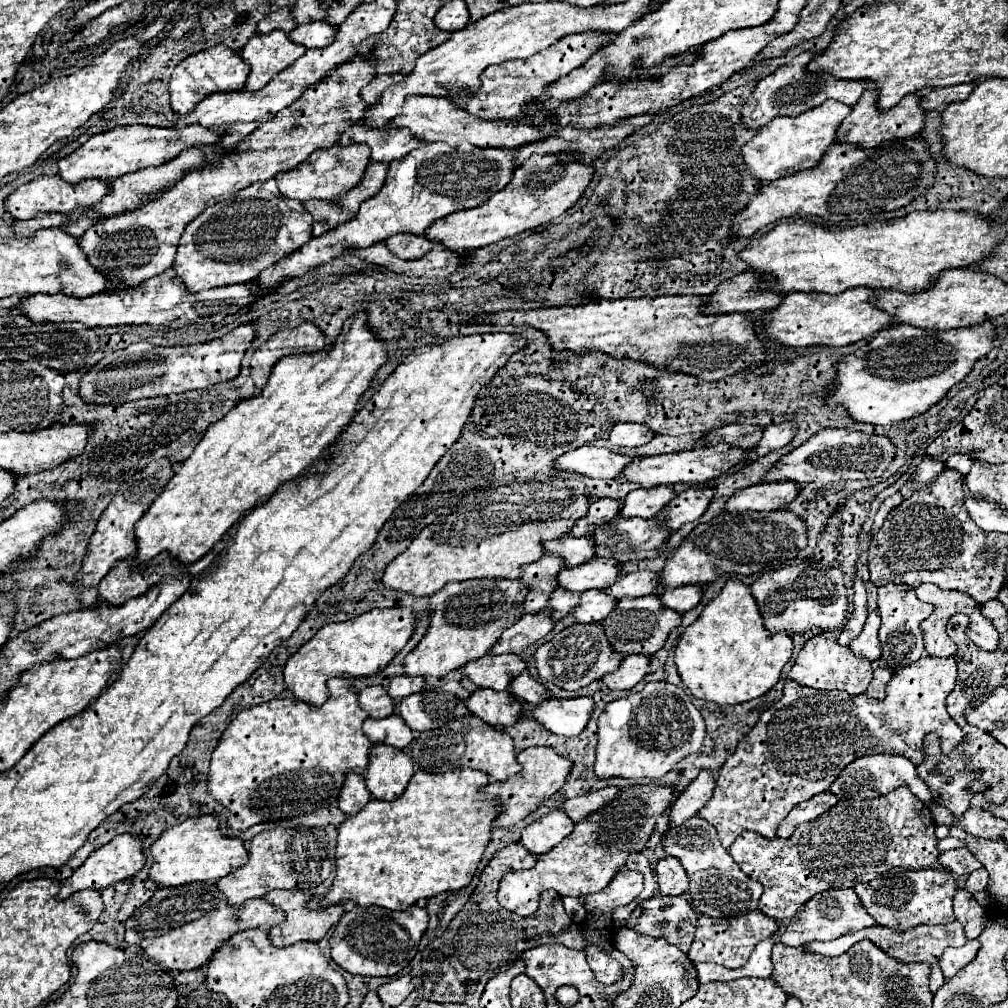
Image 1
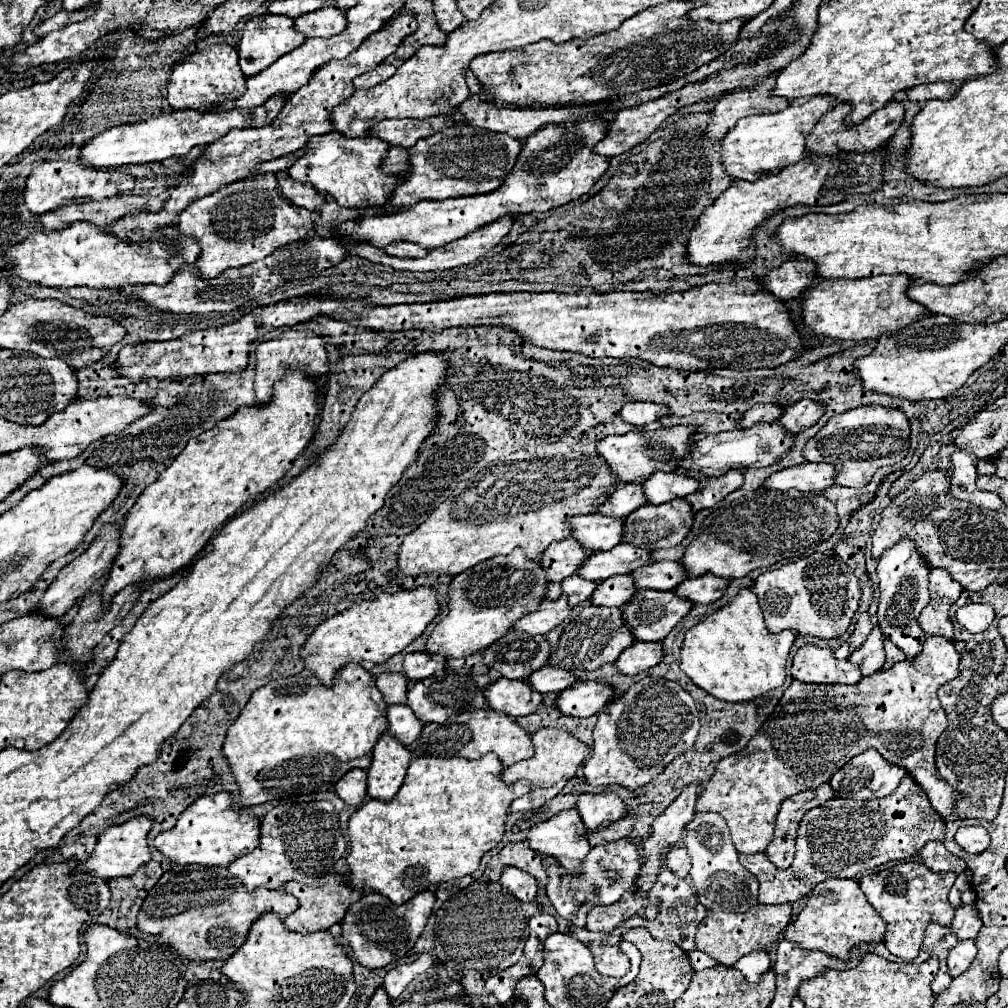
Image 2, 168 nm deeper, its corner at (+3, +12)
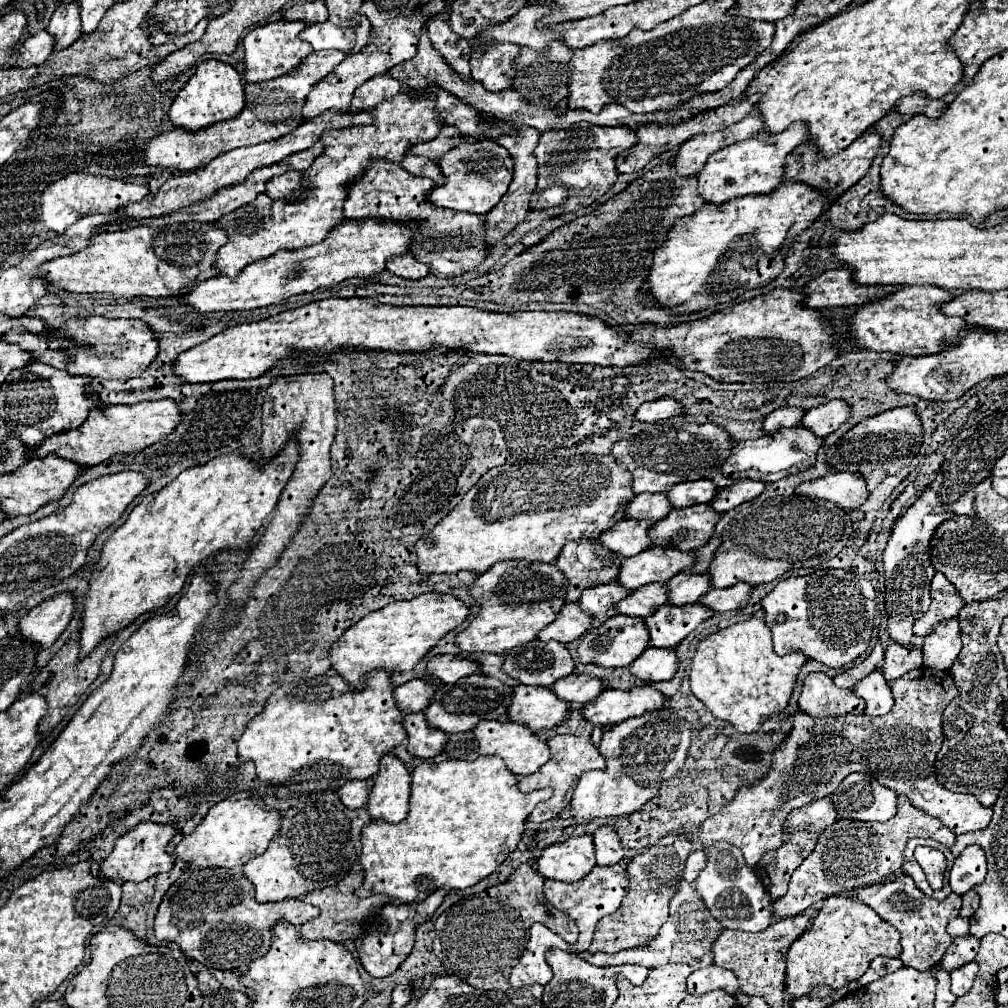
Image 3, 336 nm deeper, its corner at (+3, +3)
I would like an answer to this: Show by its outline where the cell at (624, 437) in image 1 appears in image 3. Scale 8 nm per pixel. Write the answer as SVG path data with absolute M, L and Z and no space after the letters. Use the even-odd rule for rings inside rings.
M666 397L666 399L656 399L656 401L650 401L650 403L644 403L638 411L636 411L636 419L638 421L660 421L660 419L670 419L674 415L680 415L684 413L682 405L678 401L674 401L672 397Z

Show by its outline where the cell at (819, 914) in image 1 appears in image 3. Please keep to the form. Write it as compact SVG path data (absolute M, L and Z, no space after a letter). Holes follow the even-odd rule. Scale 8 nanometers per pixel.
M828 897L812 927L796 939L788 951L786 993L800 997L808 995L818 985L840 989L850 981L860 979L874 957L882 955L896 959L900 953L900 933L890 923L882 921L870 907L856 897Z

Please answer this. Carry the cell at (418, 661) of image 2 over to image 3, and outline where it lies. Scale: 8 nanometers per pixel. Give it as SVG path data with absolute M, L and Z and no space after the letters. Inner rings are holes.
M436 655L428 661L428 679L438 683L456 683L462 677L474 675L480 671L480 665L458 655Z

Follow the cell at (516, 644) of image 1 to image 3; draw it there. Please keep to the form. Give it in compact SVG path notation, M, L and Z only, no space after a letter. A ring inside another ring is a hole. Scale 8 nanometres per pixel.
M566 603L558 613L558 619L544 627L538 635L540 641L558 641L558 643L572 643L580 635L592 629L592 617L586 615L578 603Z

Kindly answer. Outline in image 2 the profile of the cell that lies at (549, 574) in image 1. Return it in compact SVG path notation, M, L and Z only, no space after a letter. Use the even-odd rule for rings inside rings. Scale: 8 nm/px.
M572 536L562 540L562 542L554 542L550 544L550 548L546 548L546 552L542 552L542 556L538 558L542 568L546 570L546 600L556 600L562 590L560 590L560 582L568 576L574 574L574 570L586 560L586 550L578 544L578 540L574 540Z

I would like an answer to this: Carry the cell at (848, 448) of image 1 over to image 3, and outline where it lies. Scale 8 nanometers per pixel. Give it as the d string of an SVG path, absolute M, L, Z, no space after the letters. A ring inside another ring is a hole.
M910 407L890 409L876 417L864 419L860 425L852 427L840 439L838 445L828 449L826 453L828 465L834 471L852 471L852 473L866 475L868 489L874 491L884 481L884 477L898 473L906 463L914 459L914 455L922 445L922 437L924 437L922 423L920 423L920 417L914 413L914 409Z

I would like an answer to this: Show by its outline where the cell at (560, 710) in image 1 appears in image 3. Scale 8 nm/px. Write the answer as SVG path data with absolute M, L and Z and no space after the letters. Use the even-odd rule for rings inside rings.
M650 685L634 687L630 691L606 689L594 701L586 703L582 709L584 719L600 725L616 725L630 717L640 717L654 709L664 707L666 697Z

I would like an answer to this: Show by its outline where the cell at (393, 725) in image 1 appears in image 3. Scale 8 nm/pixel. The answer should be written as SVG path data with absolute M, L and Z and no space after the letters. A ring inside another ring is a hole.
M410 713L404 719L404 727L408 731L408 751L414 757L436 757L444 751L448 735L440 729L432 729L426 721L424 713Z

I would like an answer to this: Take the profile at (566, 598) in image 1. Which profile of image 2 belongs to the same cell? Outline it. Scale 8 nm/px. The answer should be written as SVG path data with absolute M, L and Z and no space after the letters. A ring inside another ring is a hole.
M568 576L562 582L562 592L568 596L568 604L576 606L576 604L582 604L584 600L588 600L588 596L594 592L596 586L598 586L598 582L582 580L580 576Z

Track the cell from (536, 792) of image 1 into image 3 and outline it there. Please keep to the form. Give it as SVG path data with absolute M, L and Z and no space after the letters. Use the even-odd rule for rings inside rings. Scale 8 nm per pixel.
M556 735L556 737L548 739L548 747L550 747L552 759L546 765L542 765L542 769L538 769L534 775L528 775L528 777L520 779L520 791L522 793L530 793L534 789L544 789L544 787L550 787L554 791L552 799L536 805L536 809L528 817L528 821L532 821L532 823L542 823L542 821L554 819L562 809L566 809L570 805L570 799L572 799L572 789L574 789L574 785L578 783L578 779L584 771L606 769L606 761L604 761L604 757L600 755L600 751L596 749L596 745L592 743L590 737Z

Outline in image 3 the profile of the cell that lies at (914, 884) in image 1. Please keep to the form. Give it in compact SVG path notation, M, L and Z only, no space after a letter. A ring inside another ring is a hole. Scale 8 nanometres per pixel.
M898 873L888 883L858 889L856 897L864 905L874 909L880 915L880 919L884 919L886 923L890 923L894 929L900 931L900 937L902 937L900 939L900 943L902 943L900 961L904 963L904 967L914 967L918 971L926 971L940 963L942 955L946 953L946 949L952 941L950 935L946 933L946 925L948 925L950 917L958 917L960 907L962 907L962 899L956 893L952 893L946 901L938 903L936 899L926 897L908 875Z

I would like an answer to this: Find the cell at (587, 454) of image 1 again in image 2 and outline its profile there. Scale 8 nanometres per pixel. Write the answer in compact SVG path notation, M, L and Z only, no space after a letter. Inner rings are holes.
M674 426L674 428L662 428L654 432L634 430L622 436L606 436L598 440L596 454L606 460L606 464L610 466L610 470L616 474L620 482L624 484L634 482L634 480L640 482L658 470L664 470L664 472L676 470L674 464L686 456L688 446L694 442L692 434L694 434L694 428L690 426Z

